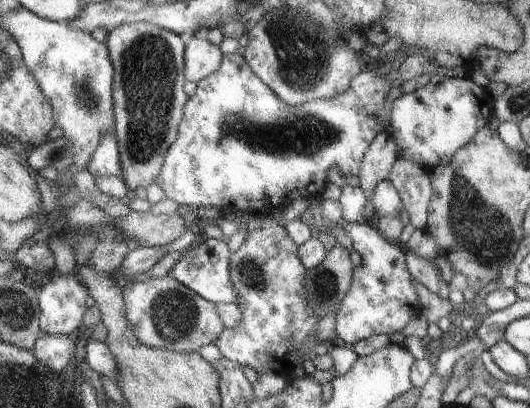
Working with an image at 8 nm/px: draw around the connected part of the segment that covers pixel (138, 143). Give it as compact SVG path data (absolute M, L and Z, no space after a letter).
M142 21L126 23L109 32L106 44L116 68L115 98L115 135L122 159L123 176L128 188L134 192L140 186L156 183L163 169L168 150L179 136L179 124L183 120L185 106L190 97L185 90L185 50L187 45L174 31L163 29L154 23Z

